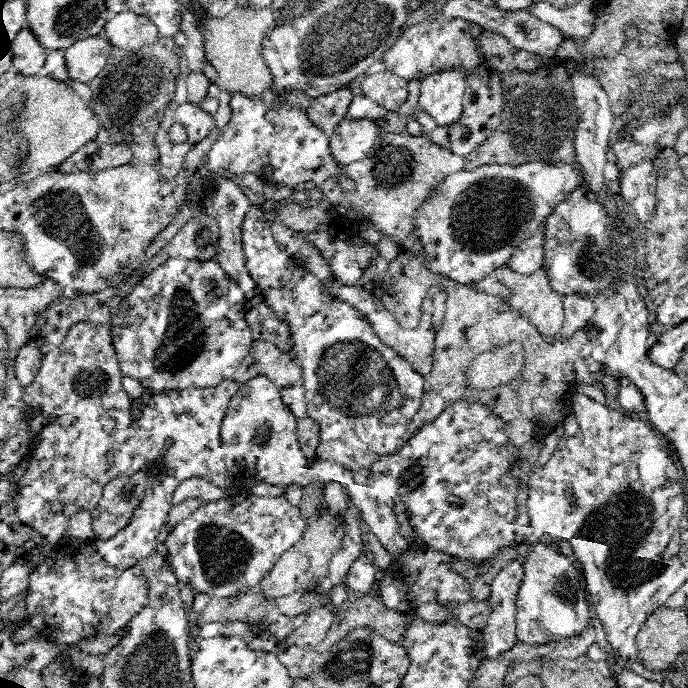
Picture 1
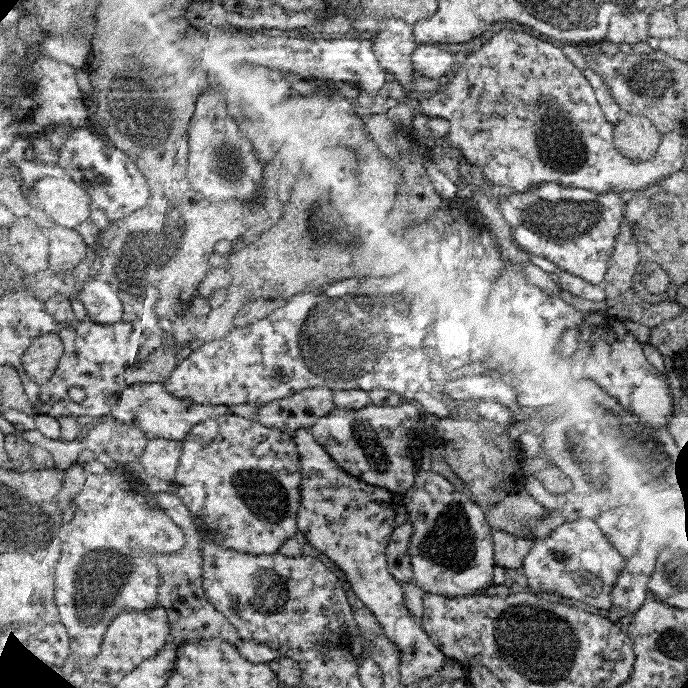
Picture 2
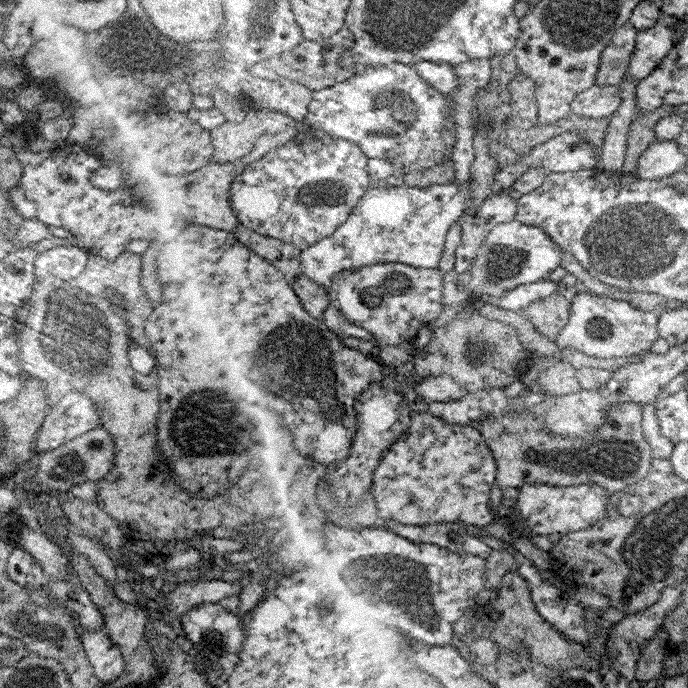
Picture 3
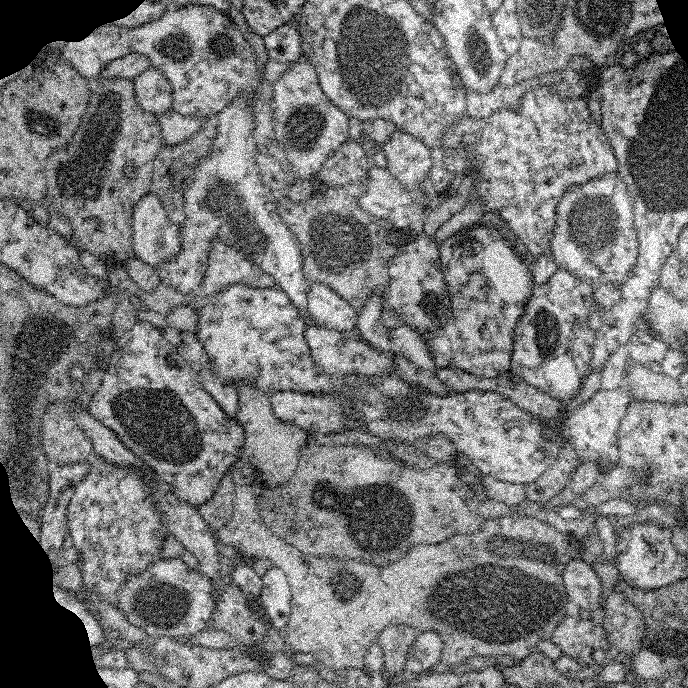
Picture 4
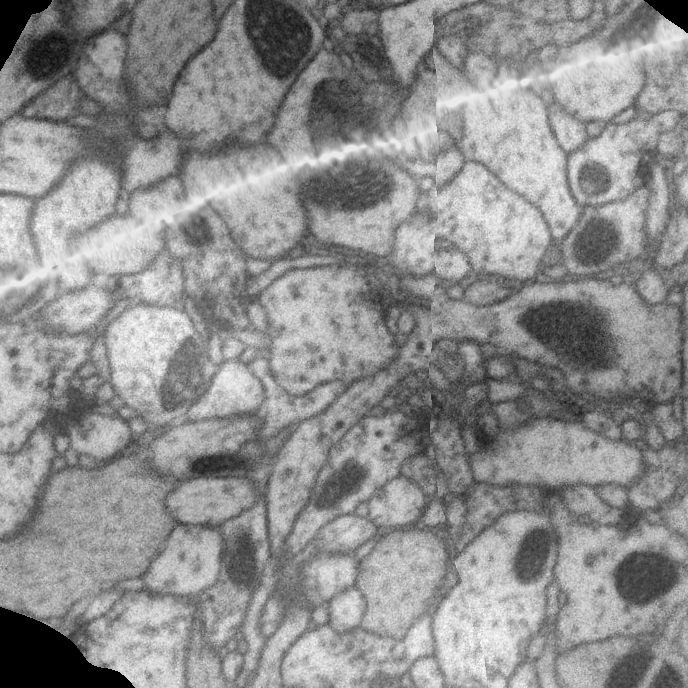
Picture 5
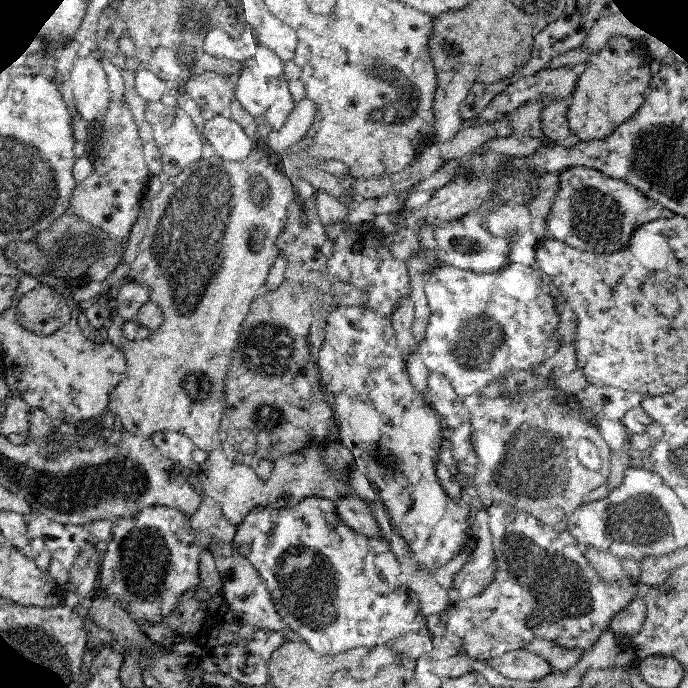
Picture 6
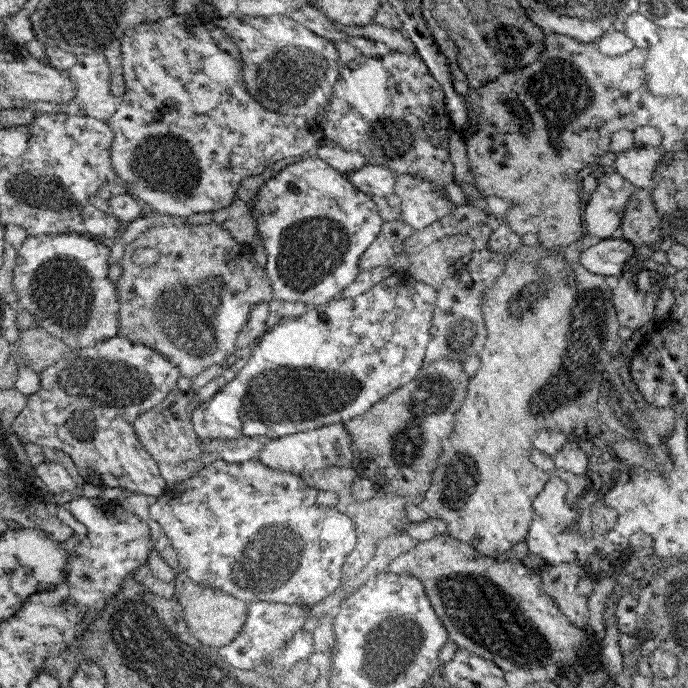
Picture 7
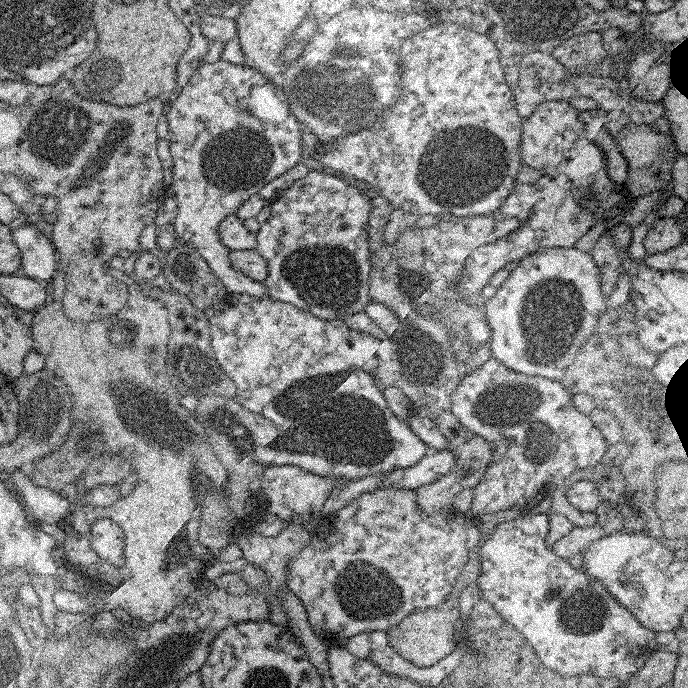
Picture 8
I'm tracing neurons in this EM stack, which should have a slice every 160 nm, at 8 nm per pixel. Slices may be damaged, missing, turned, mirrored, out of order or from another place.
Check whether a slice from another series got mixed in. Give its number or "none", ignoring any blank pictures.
5

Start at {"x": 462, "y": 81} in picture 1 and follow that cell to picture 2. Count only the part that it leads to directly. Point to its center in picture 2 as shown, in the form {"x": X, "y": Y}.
{"x": 68, "y": 204}

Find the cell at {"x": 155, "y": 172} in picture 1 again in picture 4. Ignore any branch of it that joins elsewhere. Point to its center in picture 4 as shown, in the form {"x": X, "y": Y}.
{"x": 679, "y": 325}

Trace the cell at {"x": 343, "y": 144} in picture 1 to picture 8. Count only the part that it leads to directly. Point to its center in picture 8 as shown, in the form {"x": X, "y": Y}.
{"x": 25, "y": 294}

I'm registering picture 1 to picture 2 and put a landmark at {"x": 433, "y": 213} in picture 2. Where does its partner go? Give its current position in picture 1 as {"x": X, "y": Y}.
{"x": 491, "y": 444}

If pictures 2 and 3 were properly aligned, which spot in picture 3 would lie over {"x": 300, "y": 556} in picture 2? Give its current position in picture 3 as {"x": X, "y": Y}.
{"x": 398, "y": 165}

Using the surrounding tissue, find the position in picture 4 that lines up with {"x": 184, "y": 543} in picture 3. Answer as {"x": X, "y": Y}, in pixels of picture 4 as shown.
{"x": 270, "y": 587}

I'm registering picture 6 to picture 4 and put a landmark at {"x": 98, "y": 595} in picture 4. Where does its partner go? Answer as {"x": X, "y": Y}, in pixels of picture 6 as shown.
{"x": 141, "y": 621}

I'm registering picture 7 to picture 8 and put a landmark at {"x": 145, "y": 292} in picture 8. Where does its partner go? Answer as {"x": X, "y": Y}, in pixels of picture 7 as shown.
{"x": 495, "y": 263}

